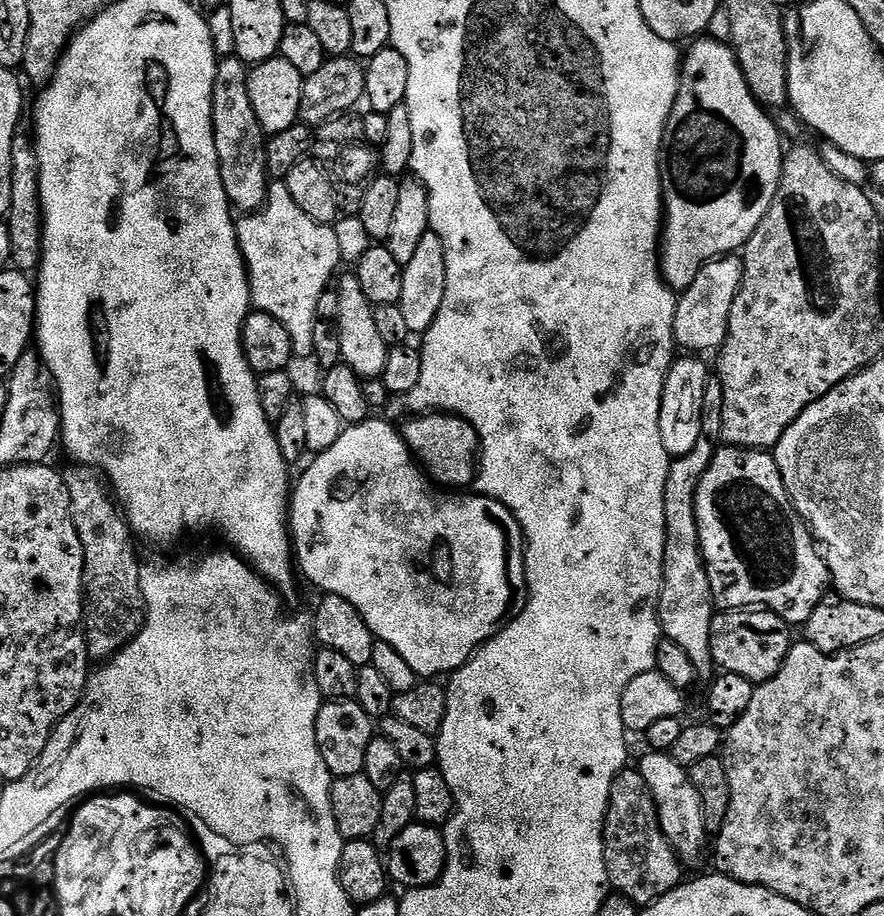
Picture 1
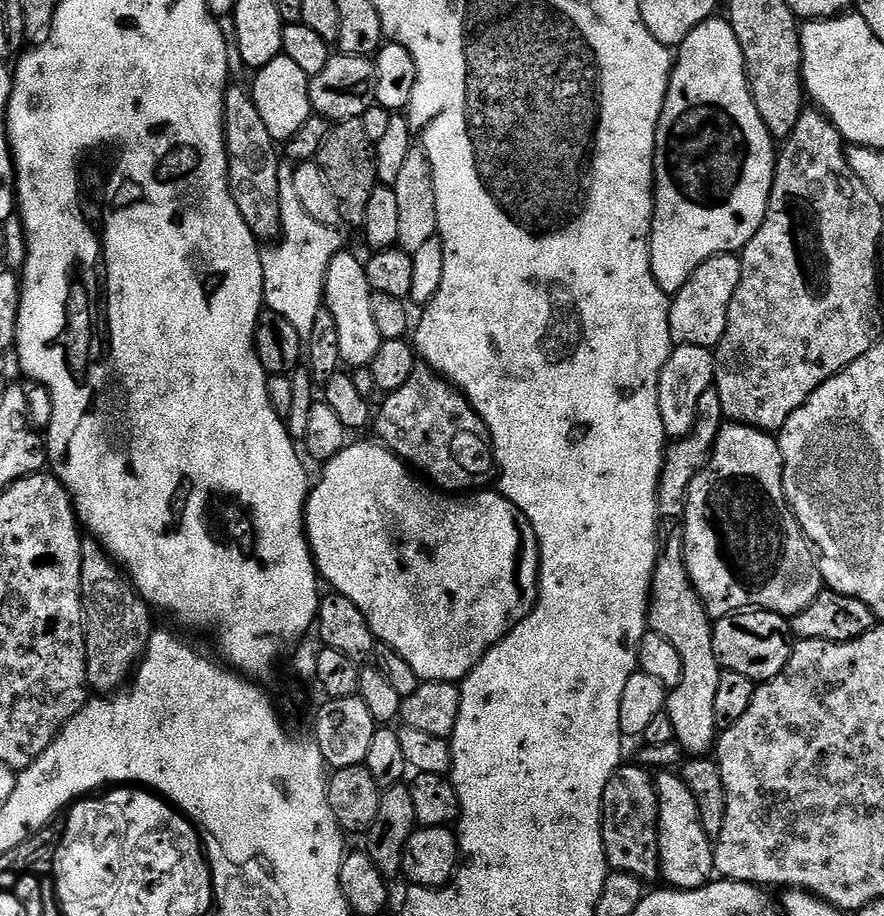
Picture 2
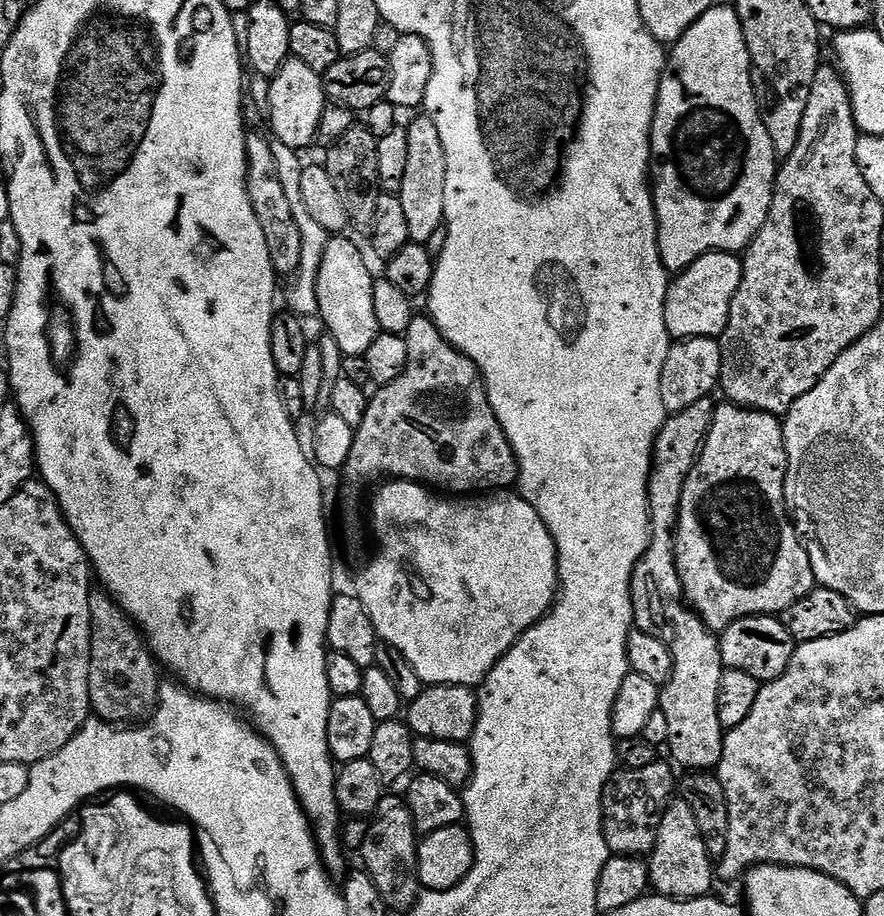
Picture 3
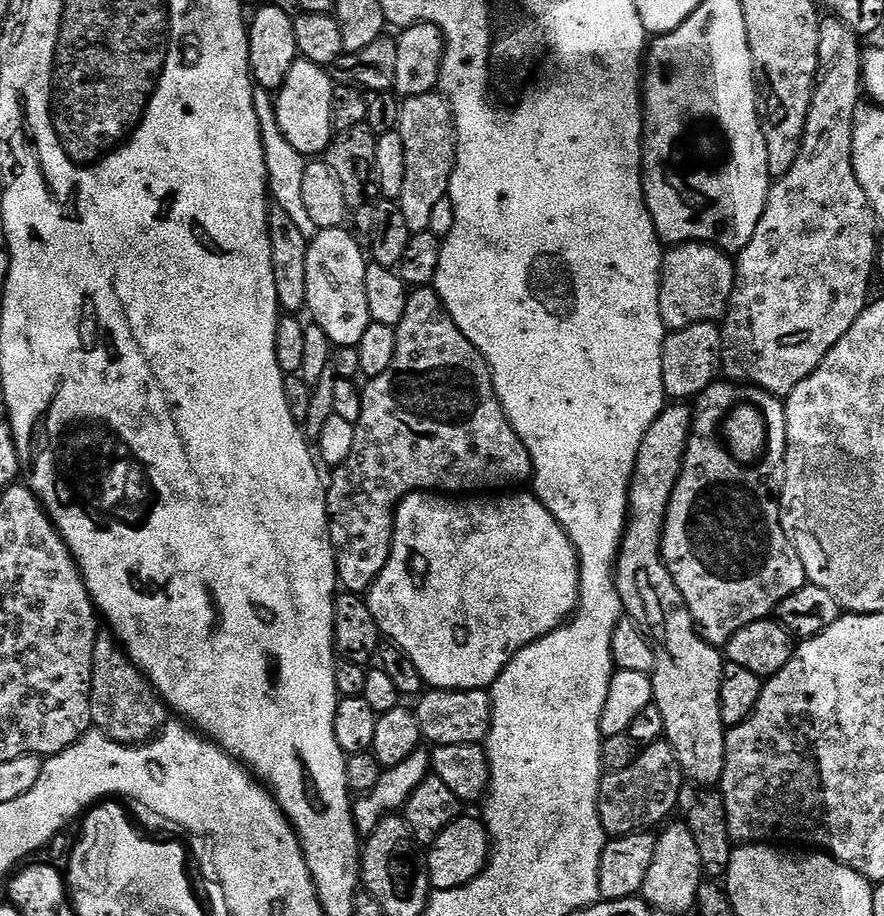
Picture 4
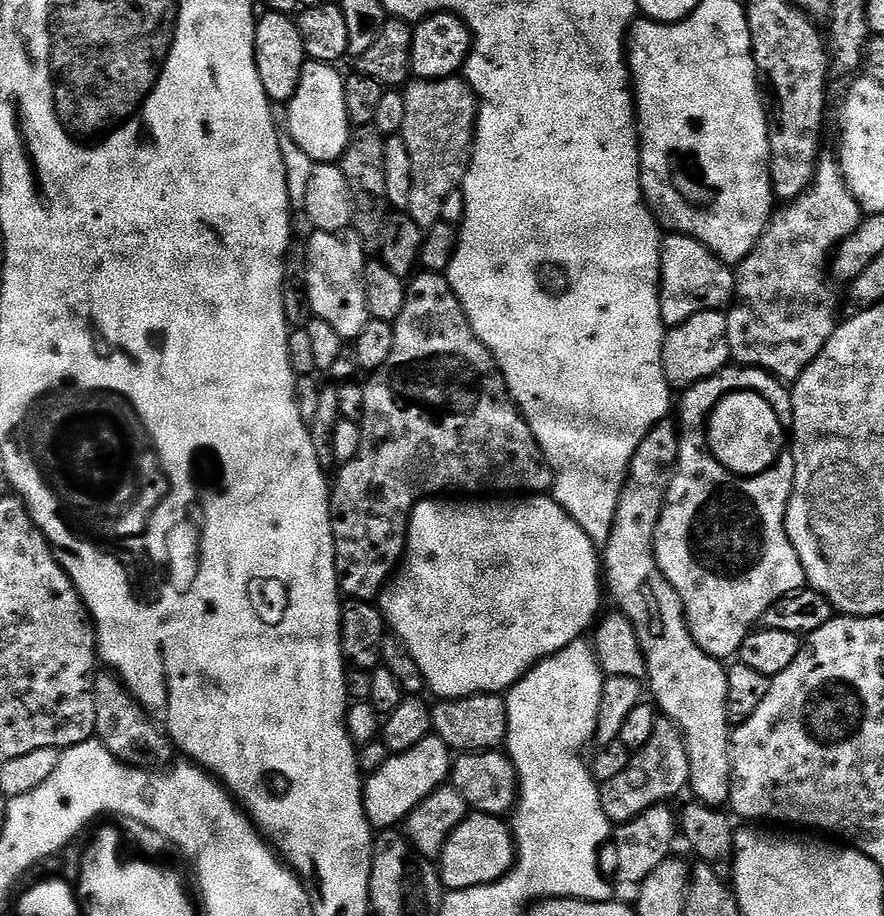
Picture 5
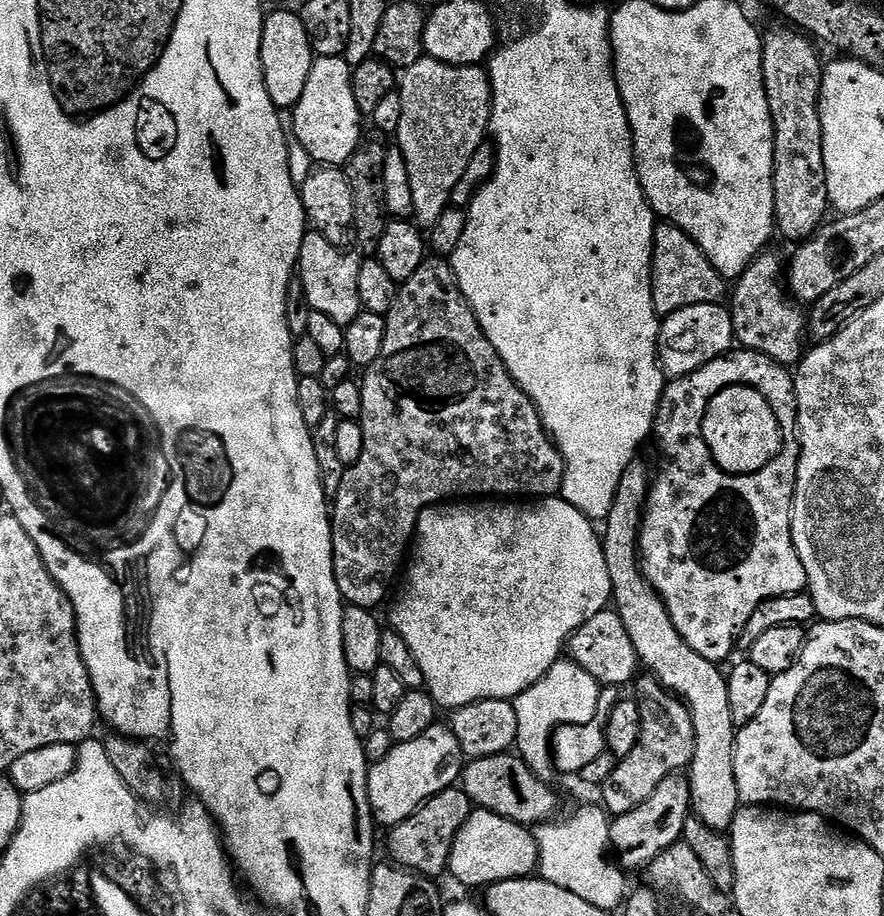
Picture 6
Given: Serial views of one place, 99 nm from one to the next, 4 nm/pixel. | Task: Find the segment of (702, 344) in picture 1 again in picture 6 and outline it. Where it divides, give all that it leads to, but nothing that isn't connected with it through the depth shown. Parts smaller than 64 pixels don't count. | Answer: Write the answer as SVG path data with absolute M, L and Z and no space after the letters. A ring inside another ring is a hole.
M667 222L657 223L654 234L654 250L652 251L652 297L657 316L663 318L674 314L674 310L686 310L686 306L702 306L703 304L719 304L725 299L726 281L714 270L714 266L702 254L702 250L680 228Z

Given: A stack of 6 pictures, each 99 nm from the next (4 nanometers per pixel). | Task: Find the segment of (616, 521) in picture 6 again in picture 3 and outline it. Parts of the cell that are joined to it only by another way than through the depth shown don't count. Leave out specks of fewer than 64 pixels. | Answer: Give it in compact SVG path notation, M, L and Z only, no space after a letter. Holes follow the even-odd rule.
M712 396L694 402L694 406L686 406L686 410L671 413L660 427L656 445L652 451L652 472L648 476L648 522L650 535L648 549L636 564L632 575L632 615L639 631L654 634L670 650L672 659L672 676L662 685L660 690L660 710L668 719L670 738L667 751L672 751L671 759L684 767L684 770L715 770L722 758L724 733L726 729L718 722L718 682L722 678L725 666L720 653L720 642L717 633L704 625L698 613L692 611L685 603L682 582L676 569L676 523L680 517L682 490L686 486L686 478L696 464L696 457L704 449L708 431L712 425L712 416L716 413L716 404Z

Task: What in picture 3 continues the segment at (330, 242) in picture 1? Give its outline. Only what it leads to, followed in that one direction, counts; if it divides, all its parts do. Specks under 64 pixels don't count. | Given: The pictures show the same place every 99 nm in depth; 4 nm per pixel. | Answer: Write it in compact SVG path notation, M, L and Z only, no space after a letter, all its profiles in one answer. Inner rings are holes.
M273 141L271 149L274 159L277 161L278 178L281 179L282 190L285 191L286 198L289 199L290 208L293 211L294 220L301 231L302 239L302 262L298 262L298 270L287 277L288 284L288 304L295 315L301 318L315 317L318 313L318 266L322 266L322 254L326 254L326 246L330 239L330 233L322 229L317 221L306 211L306 206L302 201L302 170L305 165L300 160L301 156L295 149L286 146L280 141Z

